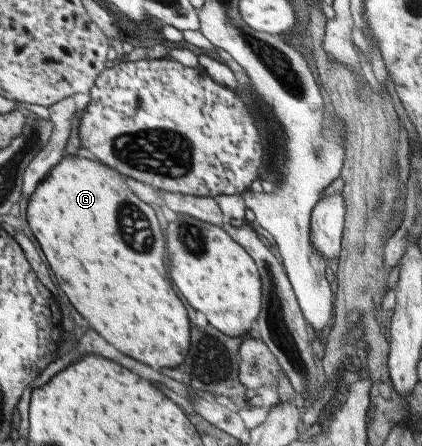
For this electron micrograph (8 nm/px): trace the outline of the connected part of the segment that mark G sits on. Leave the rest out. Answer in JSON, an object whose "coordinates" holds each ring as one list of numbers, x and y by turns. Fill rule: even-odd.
{"coordinates":[[66,154,29,198,26,220,33,228,35,238,41,242,39,246,57,276,57,284,67,292,71,304,83,314,85,320,89,320,89,324,103,338,107,338,123,354,133,356,135,360,145,362,153,368,175,368,185,360,189,346,189,324,185,306,177,296,171,278,167,278,169,274,165,268,163,228,155,210,143,200,139,200,133,190,127,188,117,170,111,170,99,160],[131,228,139,228,141,236,147,234,143,248,135,248,129,242,129,238,135,236]]}

